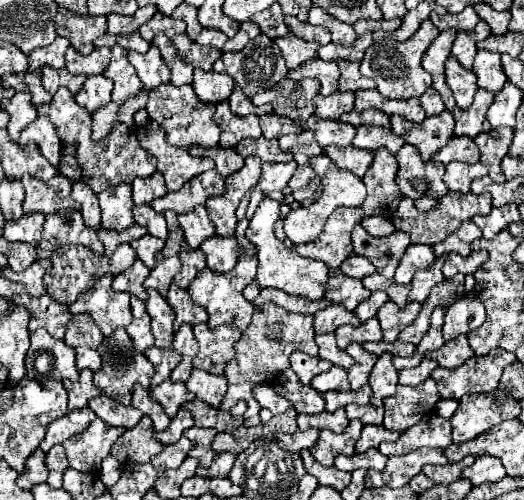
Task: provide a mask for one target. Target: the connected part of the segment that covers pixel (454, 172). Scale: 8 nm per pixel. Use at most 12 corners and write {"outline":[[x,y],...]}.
{"outline":[[452,161],[444,183],[450,191],[468,193],[476,177],[488,175],[488,165]]}

